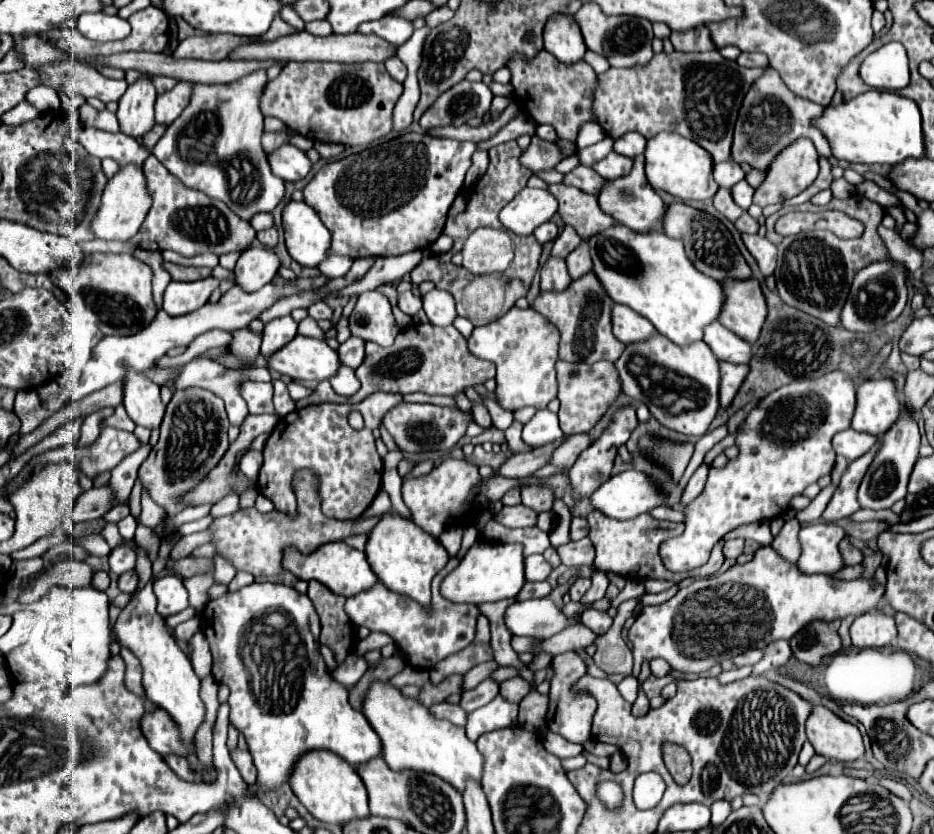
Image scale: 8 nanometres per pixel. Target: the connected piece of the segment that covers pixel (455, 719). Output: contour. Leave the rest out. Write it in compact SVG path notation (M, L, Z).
M437 703L431 707L431 713L439 719L447 719L451 721L453 725L459 725L459 727L465 727L467 723L467 713L459 707L459 705L453 705L453 703Z

